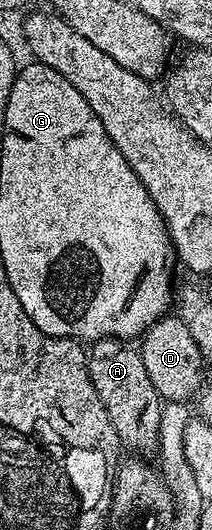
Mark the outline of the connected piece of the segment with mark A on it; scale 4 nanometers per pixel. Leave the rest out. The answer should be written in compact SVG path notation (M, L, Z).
M105 338L94 342L89 349L88 371L99 397L104 401L108 417L115 427L122 446L154 450L157 446L159 421L162 419L162 398L148 378L140 352L127 346L124 340Z

